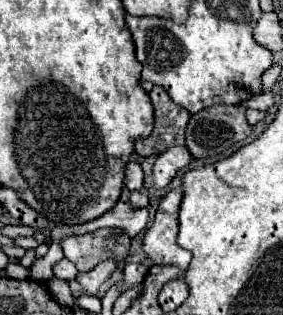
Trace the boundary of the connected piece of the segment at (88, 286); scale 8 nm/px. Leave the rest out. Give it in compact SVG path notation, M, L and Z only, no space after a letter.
M108 258L108 260L98 262L98 266L92 268L92 270L88 270L88 272L78 272L76 280L78 280L80 286L82 286L82 294L96 296L100 284L102 284L114 270L116 270L116 262L114 262L112 258Z

